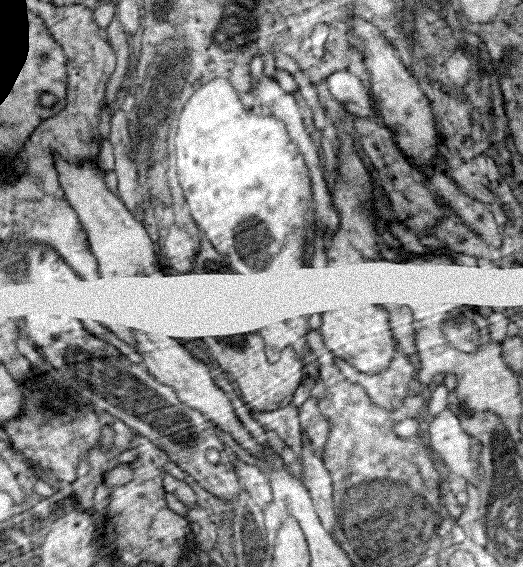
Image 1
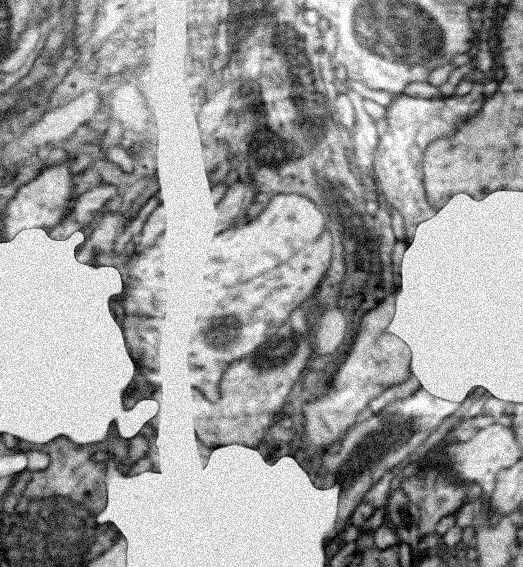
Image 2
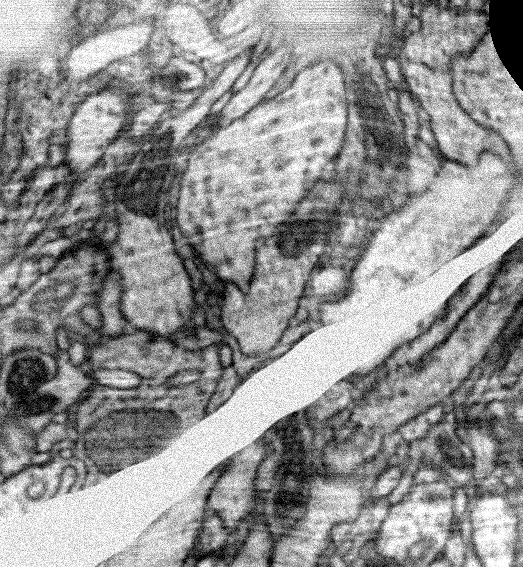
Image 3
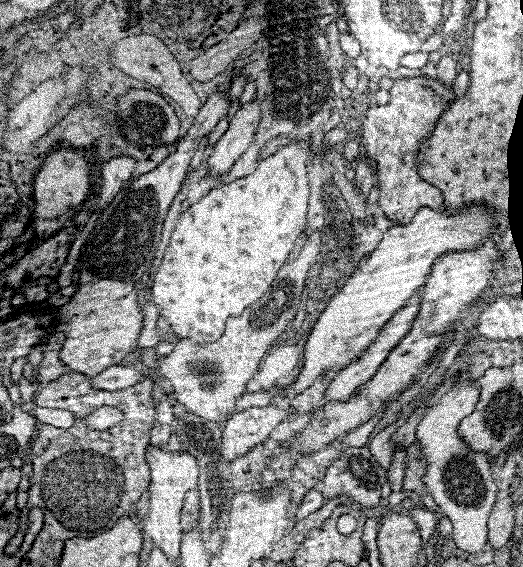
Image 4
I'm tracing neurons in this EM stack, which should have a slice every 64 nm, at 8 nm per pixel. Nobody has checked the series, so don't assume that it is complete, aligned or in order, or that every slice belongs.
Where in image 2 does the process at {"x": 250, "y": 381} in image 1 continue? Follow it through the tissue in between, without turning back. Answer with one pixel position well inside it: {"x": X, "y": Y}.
{"x": 255, "y": 384}

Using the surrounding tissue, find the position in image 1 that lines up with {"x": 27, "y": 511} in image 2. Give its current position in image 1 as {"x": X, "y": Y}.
{"x": 411, "y": 488}

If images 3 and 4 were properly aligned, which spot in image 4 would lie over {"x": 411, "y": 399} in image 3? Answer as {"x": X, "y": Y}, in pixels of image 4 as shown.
{"x": 331, "y": 428}

